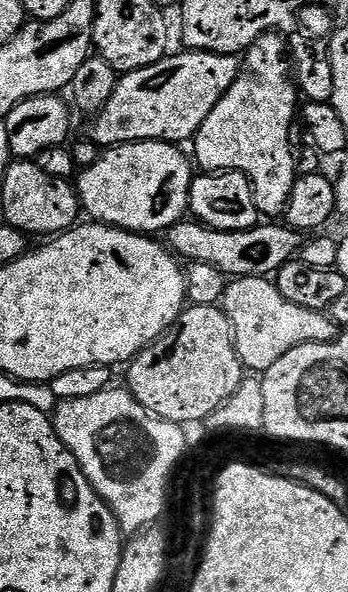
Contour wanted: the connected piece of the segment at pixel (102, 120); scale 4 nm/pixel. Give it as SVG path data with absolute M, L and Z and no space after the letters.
M183 52L125 72L116 82L110 103L91 118L91 141L101 147L135 141L191 142L202 123L206 123L206 115L218 107L222 95L238 79L242 61L230 53Z

